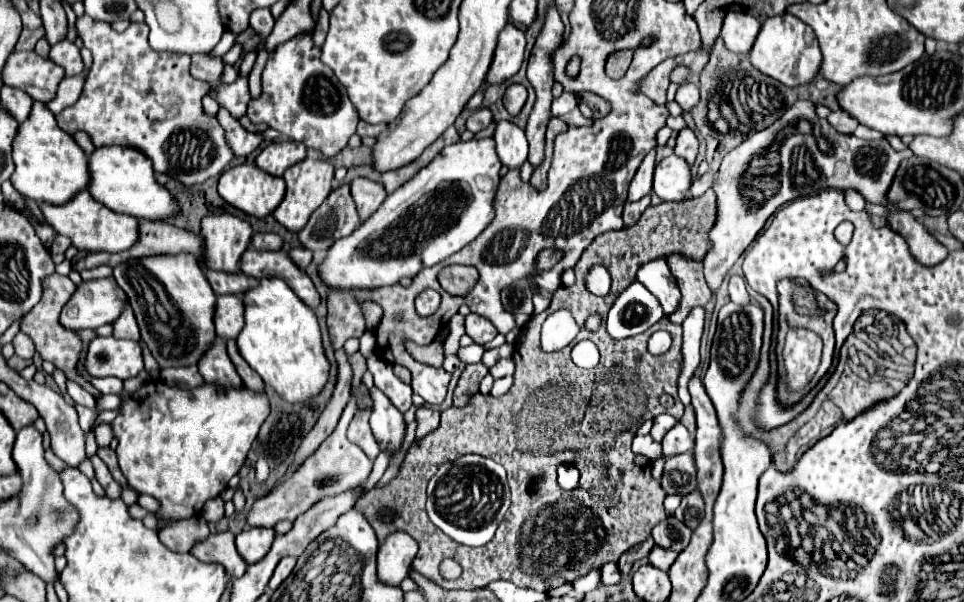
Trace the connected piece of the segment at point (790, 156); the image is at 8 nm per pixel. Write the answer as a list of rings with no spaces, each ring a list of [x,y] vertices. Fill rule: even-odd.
[[[798,100],[772,126],[748,136],[740,146],[730,150],[720,164],[714,182],[714,192],[718,196],[718,220],[710,230],[712,248],[704,258],[704,276],[708,286],[718,290],[726,272],[750,246],[778,206],[824,188],[854,188],[864,194],[868,202],[884,206],[888,210],[886,220],[890,228],[906,240],[914,260],[922,266],[940,264],[948,250],[936,242],[908,210],[888,202],[886,196],[900,162],[910,156],[912,152],[908,148],[904,152],[896,152],[884,138],[860,140],[856,136],[840,134],[828,124],[828,120],[814,114],[812,102]]]

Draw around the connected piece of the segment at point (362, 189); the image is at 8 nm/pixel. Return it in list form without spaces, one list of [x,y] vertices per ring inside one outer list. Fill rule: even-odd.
[[[356,178],[352,184],[352,198],[356,202],[360,220],[366,220],[372,212],[376,212],[380,208],[380,204],[386,200],[386,190],[382,184],[372,182],[368,178]]]

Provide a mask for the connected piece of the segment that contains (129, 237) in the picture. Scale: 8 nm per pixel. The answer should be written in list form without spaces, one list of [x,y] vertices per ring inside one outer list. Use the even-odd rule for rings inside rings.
[[[88,190],[78,192],[72,200],[68,200],[66,204],[54,206],[48,202],[40,204],[40,210],[46,218],[46,222],[62,236],[72,238],[72,244],[78,250],[90,250],[90,252],[122,252],[128,250],[134,242],[136,242],[136,234],[138,234],[138,220],[134,216],[128,214],[118,214],[112,212],[110,208],[106,208],[104,204],[96,202]]]

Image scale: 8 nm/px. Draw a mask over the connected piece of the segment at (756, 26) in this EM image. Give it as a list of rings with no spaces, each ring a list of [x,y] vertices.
[[[728,12],[724,16],[720,36],[728,46],[728,50],[738,54],[748,54],[752,48],[752,42],[756,40],[756,34],[760,32],[760,26],[762,24],[746,12]]]

